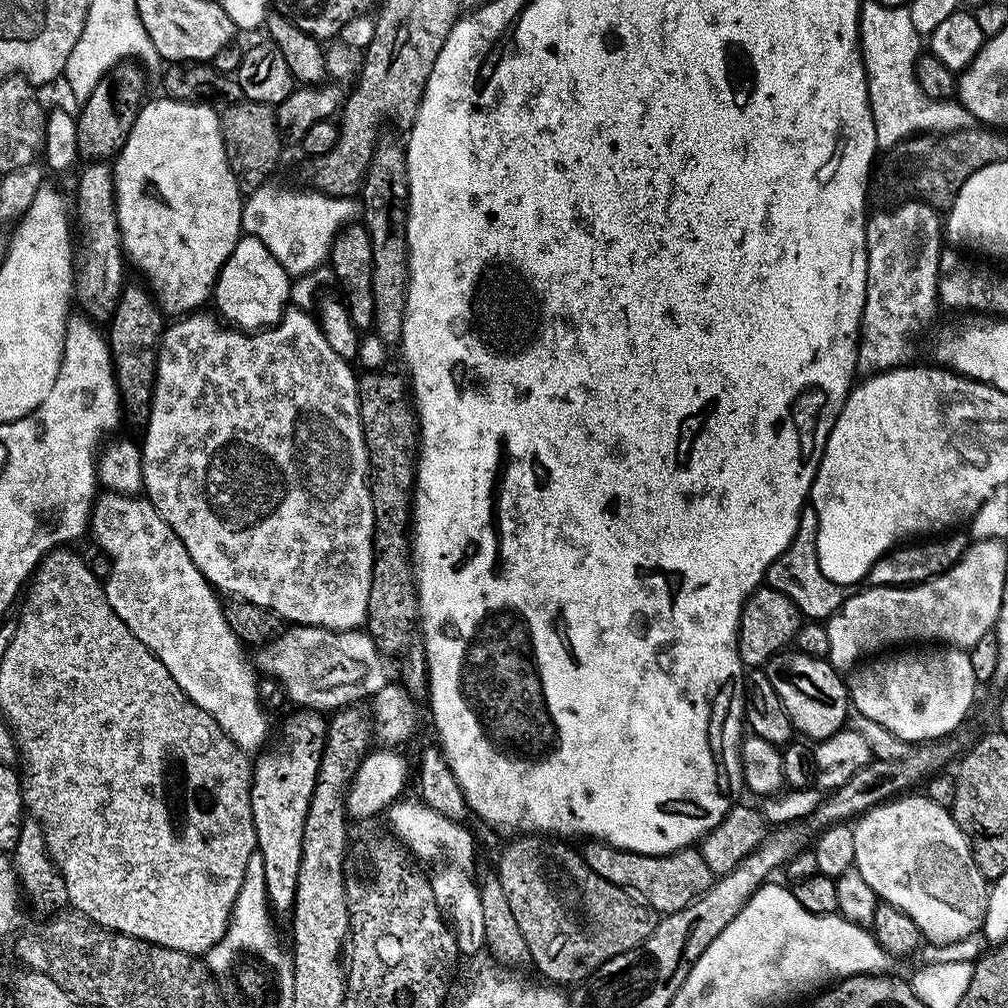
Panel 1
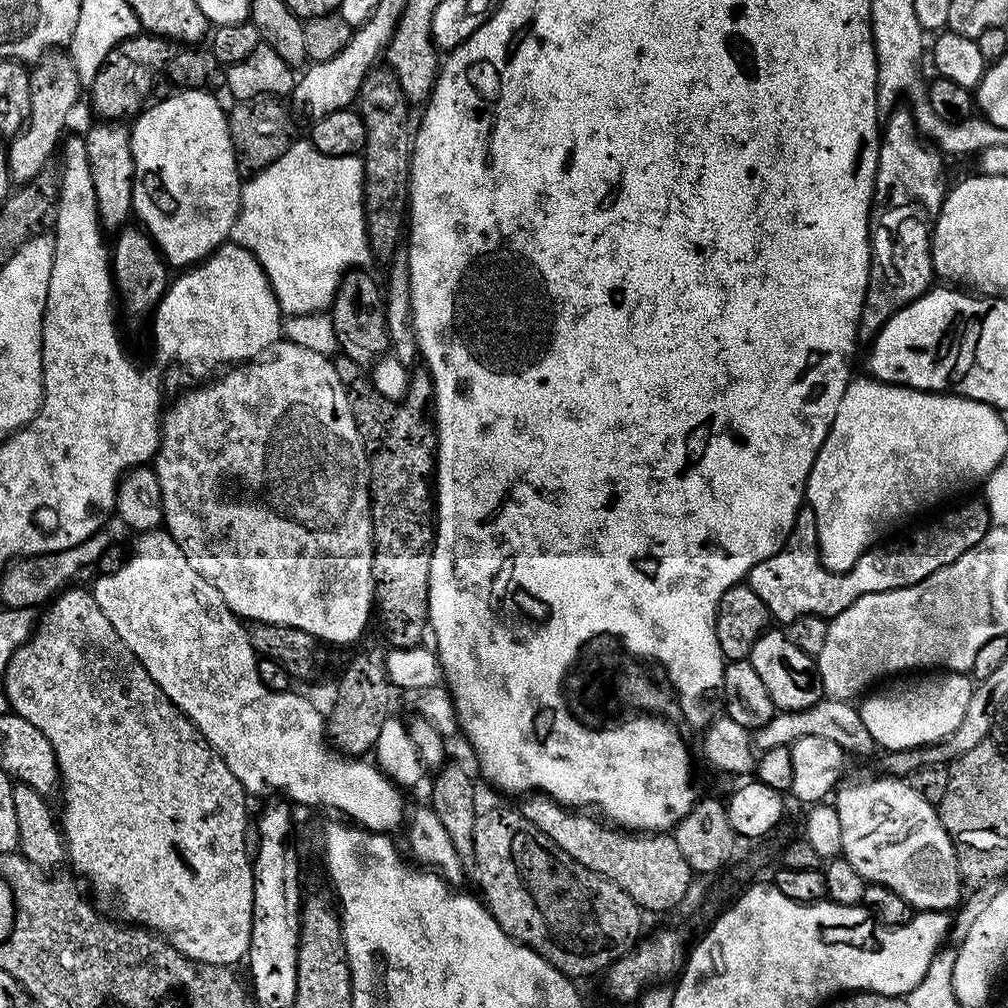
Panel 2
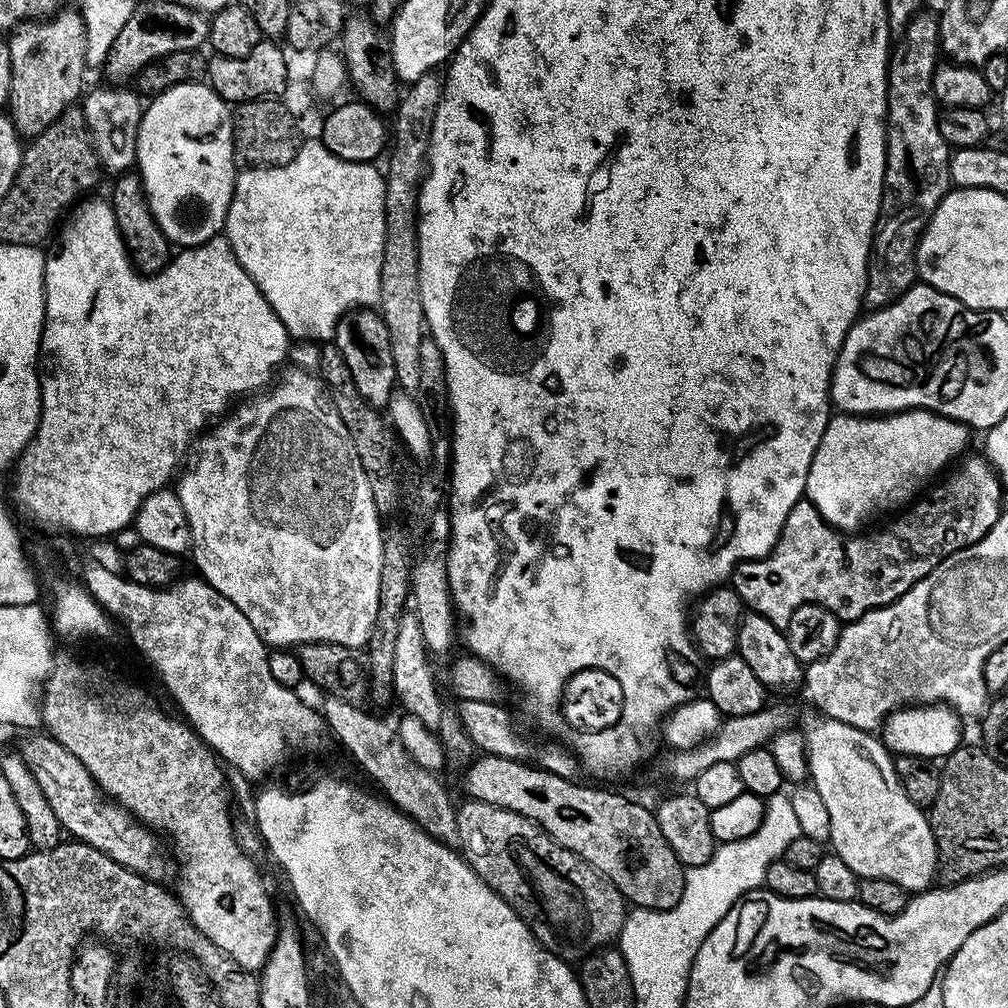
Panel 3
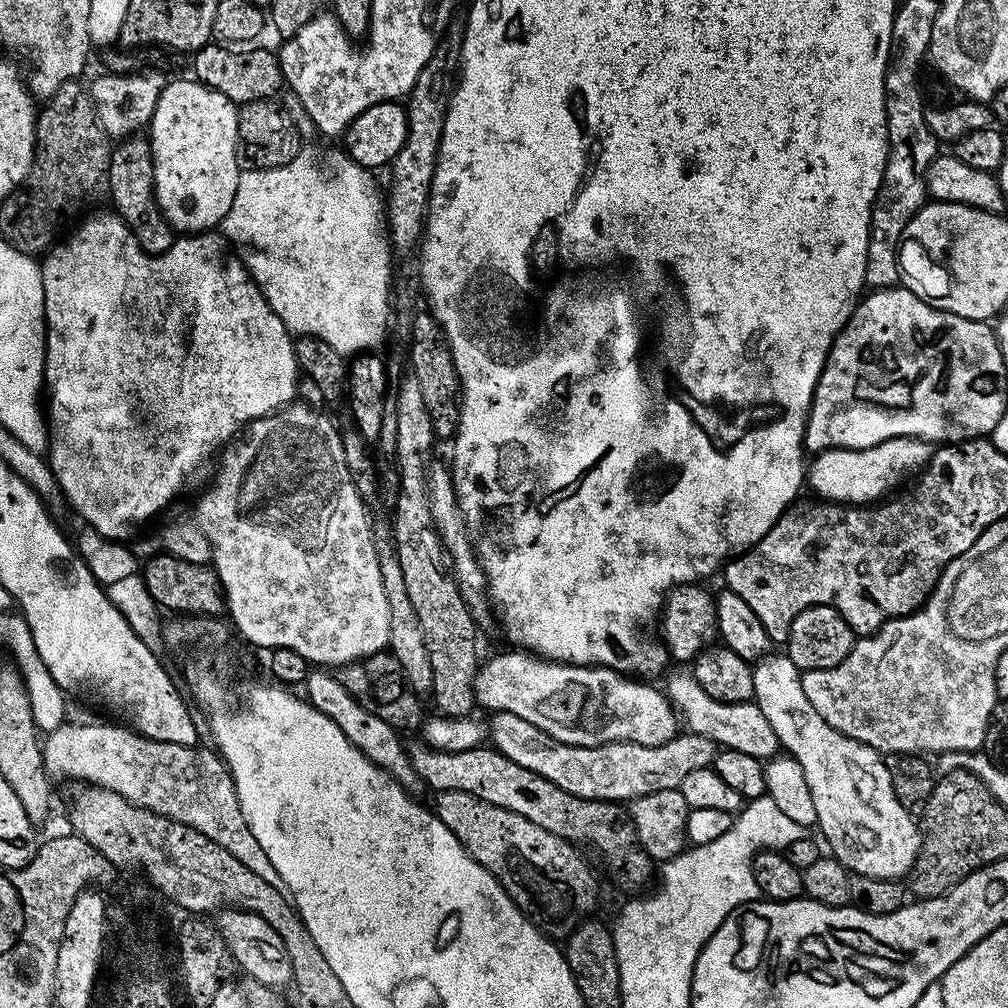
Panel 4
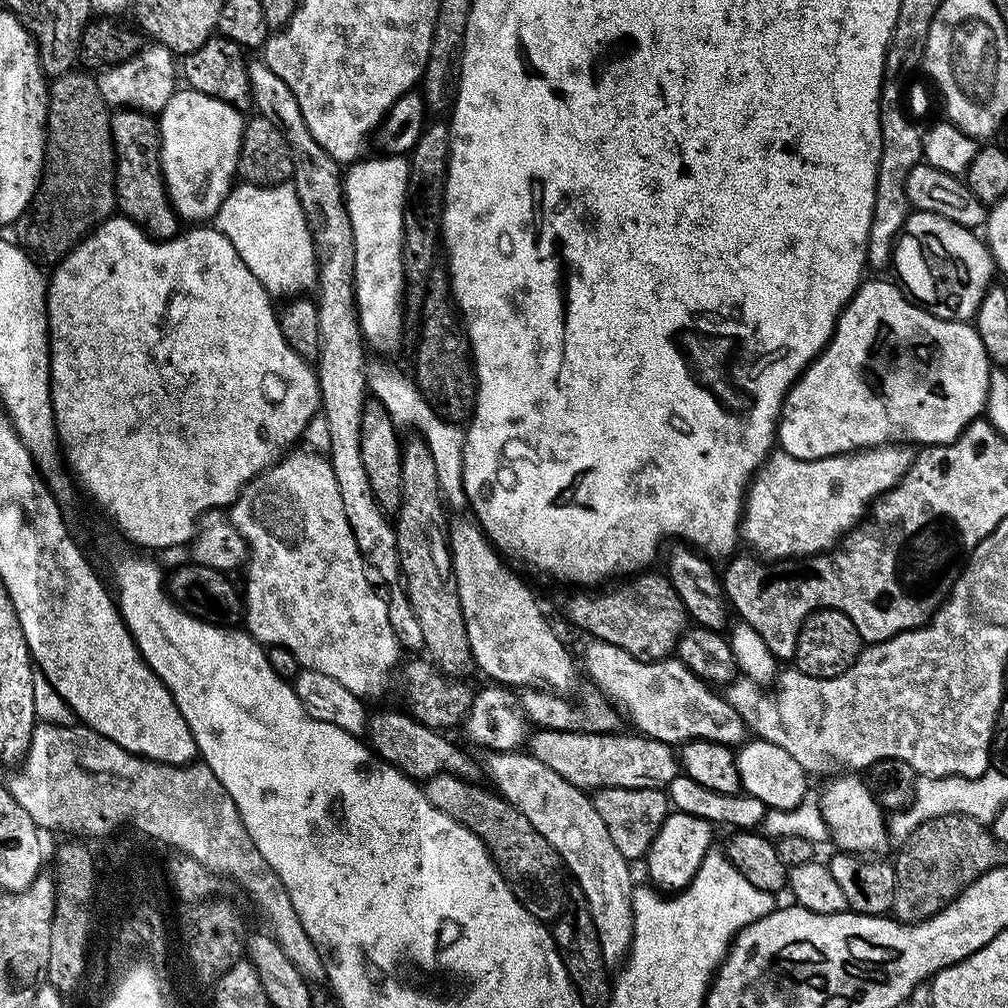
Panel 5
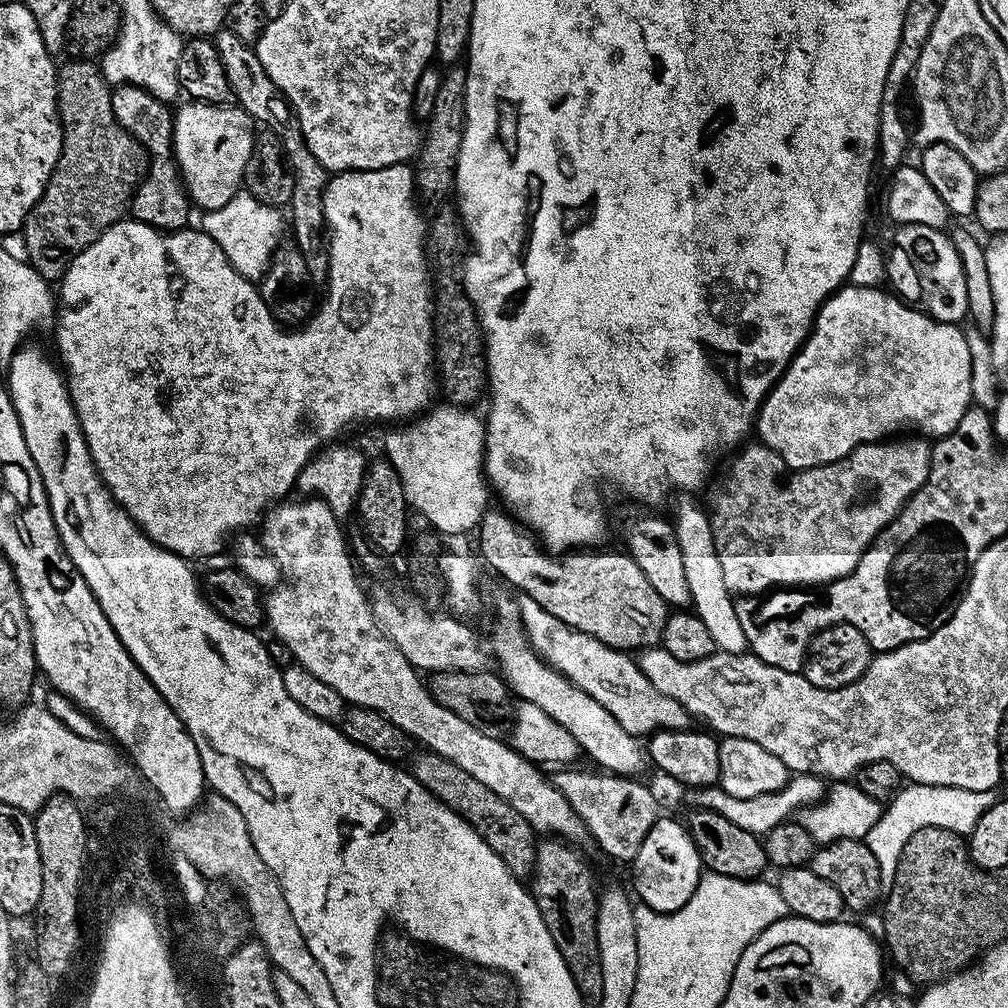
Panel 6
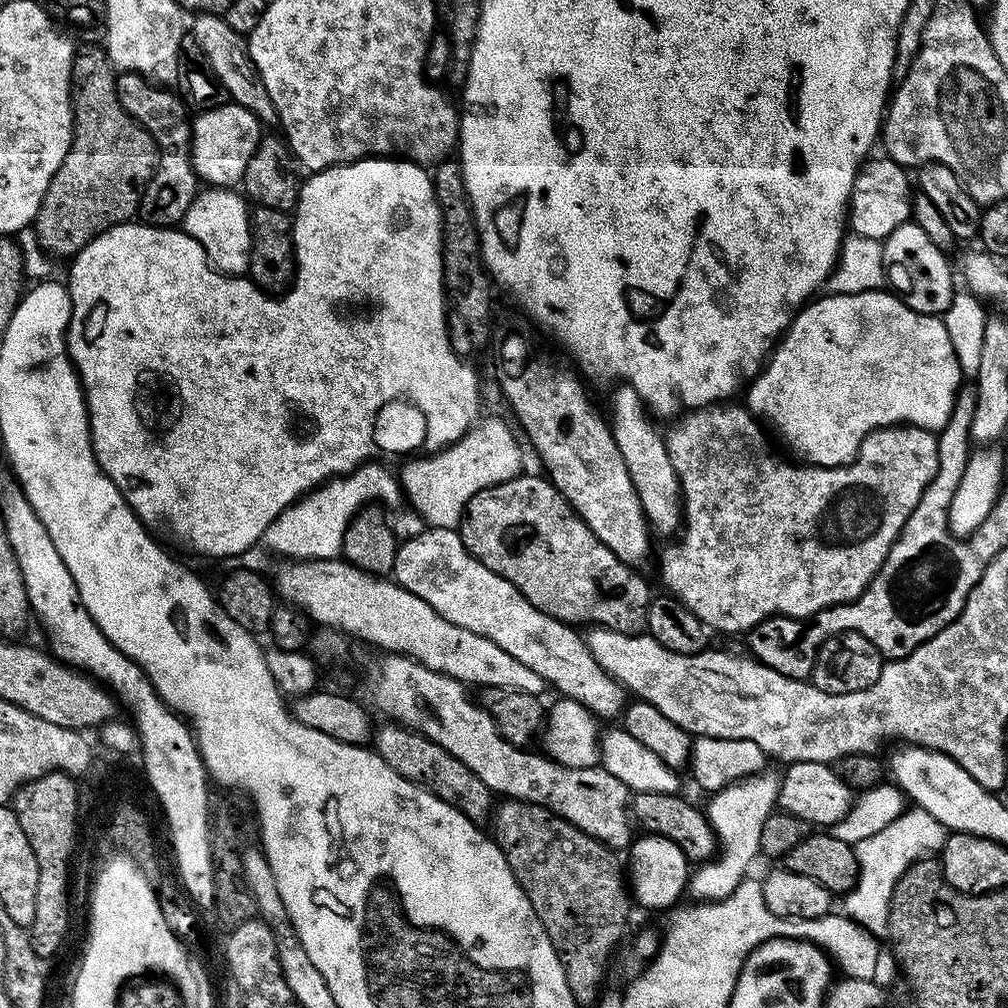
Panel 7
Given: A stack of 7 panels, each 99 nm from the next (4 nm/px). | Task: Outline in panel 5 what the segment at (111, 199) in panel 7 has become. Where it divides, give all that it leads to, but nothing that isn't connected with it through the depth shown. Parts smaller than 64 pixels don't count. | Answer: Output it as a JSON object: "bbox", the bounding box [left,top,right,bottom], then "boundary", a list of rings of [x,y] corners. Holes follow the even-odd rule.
{"bbox":[16,70,116,266],"boundary":[[[73,70],[55,77],[48,90],[44,171],[40,173],[40,185],[36,187],[28,208],[16,219],[16,243],[37,264],[55,266],[63,262],[92,229],[116,211],[116,155],[110,130],[110,106],[102,98],[96,76],[91,71]]]}

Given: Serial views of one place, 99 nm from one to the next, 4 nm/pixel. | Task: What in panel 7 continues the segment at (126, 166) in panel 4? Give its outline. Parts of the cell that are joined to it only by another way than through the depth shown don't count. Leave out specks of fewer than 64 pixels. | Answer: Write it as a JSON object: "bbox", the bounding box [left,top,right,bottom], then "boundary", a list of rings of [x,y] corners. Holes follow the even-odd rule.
{"bbox":[116,72,198,228],"boundary":[[[120,72],[116,77],[118,102],[151,134],[160,151],[154,174],[140,199],[139,219],[154,228],[183,225],[186,210],[196,201],[198,177],[192,165],[192,120],[187,103],[171,87],[147,80],[136,72]]]}

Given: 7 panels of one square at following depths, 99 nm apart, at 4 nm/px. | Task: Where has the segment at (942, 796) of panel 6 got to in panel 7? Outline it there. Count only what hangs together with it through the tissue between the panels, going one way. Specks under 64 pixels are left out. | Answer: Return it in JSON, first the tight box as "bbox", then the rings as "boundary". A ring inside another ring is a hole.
{"bbox":[843,807,948,938],"boundary":[[[918,807],[905,809],[894,822],[880,832],[860,840],[854,846],[859,864],[859,878],[856,886],[843,897],[845,915],[859,922],[872,935],[882,938],[888,933],[889,904],[893,888],[905,870],[920,859],[931,859],[946,844],[948,830],[928,811]]]}

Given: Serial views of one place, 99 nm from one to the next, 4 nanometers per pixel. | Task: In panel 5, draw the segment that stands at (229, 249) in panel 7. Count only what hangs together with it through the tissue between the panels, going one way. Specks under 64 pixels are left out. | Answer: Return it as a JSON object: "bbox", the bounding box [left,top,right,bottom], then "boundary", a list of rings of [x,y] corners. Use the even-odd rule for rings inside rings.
{"bbox":[214,183,317,298],"boundary":[[[237,183],[217,210],[214,226],[223,236],[230,238],[230,246],[238,250],[238,258],[242,258],[246,266],[250,266],[250,274],[254,274],[254,278],[258,278],[258,282],[262,282],[264,289],[273,297],[296,298],[301,294],[311,293],[317,287],[317,244],[313,239],[313,227],[309,224],[302,210],[302,202],[298,202],[298,194],[291,183]]]}

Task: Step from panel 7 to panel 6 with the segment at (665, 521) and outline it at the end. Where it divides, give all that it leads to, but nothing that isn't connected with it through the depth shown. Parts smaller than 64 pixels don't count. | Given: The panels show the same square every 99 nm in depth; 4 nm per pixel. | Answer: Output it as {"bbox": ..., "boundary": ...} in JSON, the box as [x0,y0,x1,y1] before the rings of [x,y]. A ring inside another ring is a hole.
{"bbox":[674,494,748,652],"boundary":[[[680,494],[676,500],[676,520],[674,519],[674,535],[680,553],[682,554],[682,566],[686,566],[686,582],[690,586],[692,594],[691,607],[696,615],[706,622],[706,630],[714,637],[717,649],[722,652],[748,652],[746,634],[738,622],[736,613],[736,600],[733,593],[728,591],[722,564],[718,562],[716,543],[712,538],[712,524],[709,515],[692,501],[688,494]]]}

